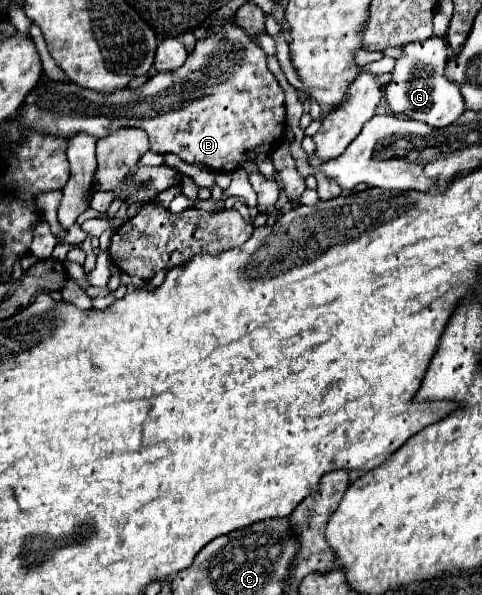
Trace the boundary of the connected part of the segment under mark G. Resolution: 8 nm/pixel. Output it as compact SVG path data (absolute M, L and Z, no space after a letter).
M445 34L403 46L403 54L395 60L391 80L385 86L385 98L393 114L405 114L407 118L421 120L433 128L445 128L465 112L465 102L459 86L445 78L445 62L449 62L447 46L449 44Z

